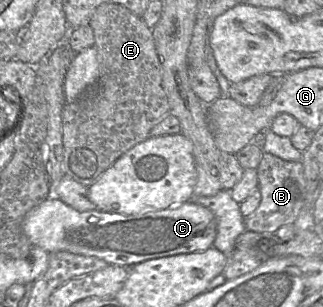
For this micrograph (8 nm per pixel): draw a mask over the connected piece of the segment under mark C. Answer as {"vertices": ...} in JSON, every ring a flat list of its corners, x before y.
{"vertices":[[46,199,23,218,22,229,32,246,48,253,67,251,94,256,109,265,131,267,137,263,209,249,216,237,216,219,205,206,187,201,167,209,137,214,101,210,80,212,60,199]]}

